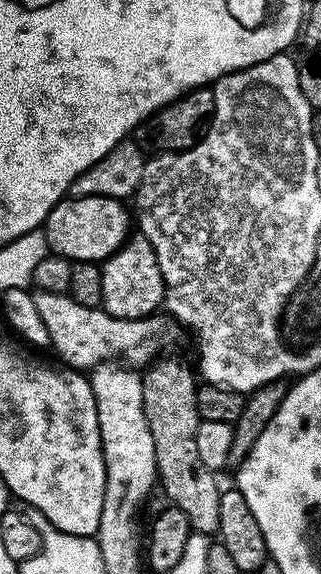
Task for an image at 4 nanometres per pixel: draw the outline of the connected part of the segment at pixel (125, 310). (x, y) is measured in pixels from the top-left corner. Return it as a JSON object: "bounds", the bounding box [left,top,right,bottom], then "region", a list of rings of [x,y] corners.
{"bounds":[101,234,165,320],"region":[[[140,234],[130,235],[125,241],[123,247],[115,250],[115,254],[111,254],[101,264],[101,273],[103,274],[103,298],[101,299],[101,308],[110,312],[115,318],[123,318],[124,320],[143,320],[154,315],[153,312],[159,309],[165,303],[165,279],[163,278],[163,270],[159,270],[159,258],[155,258],[155,250],[151,246],[151,242],[145,236]]]}

